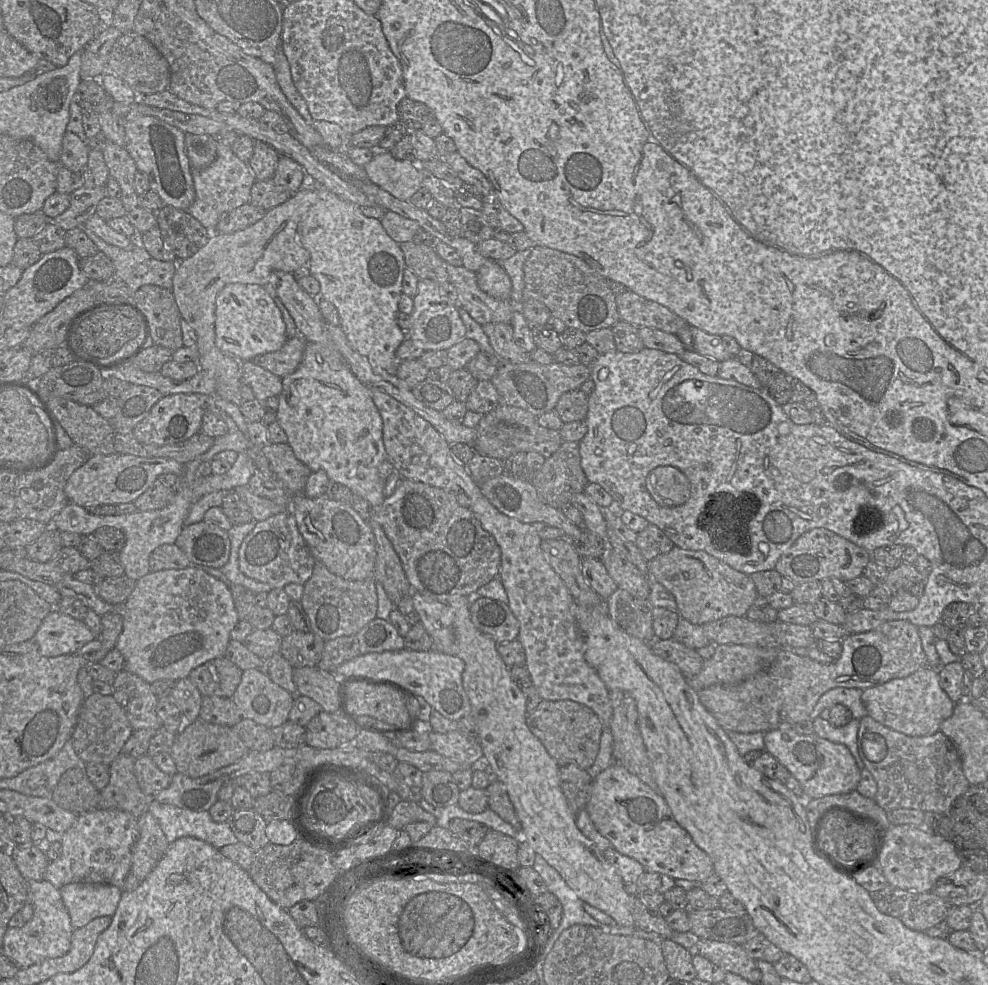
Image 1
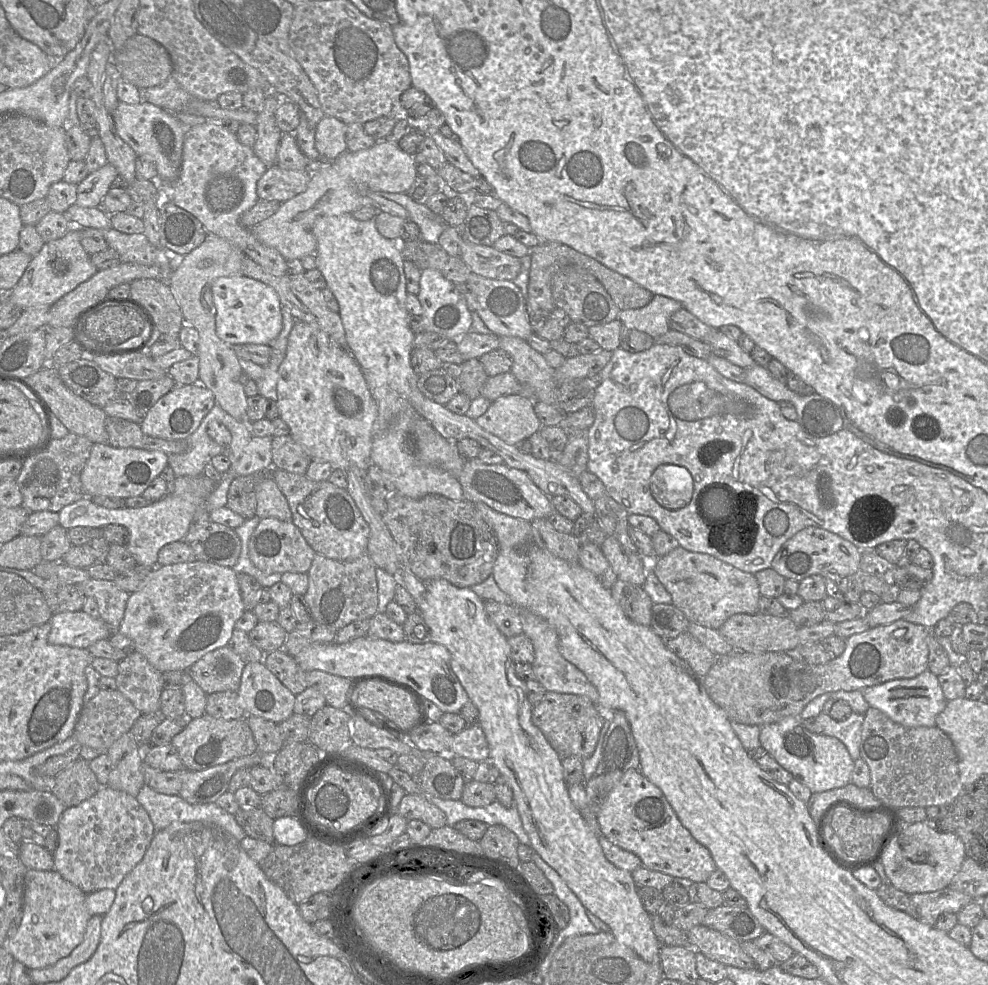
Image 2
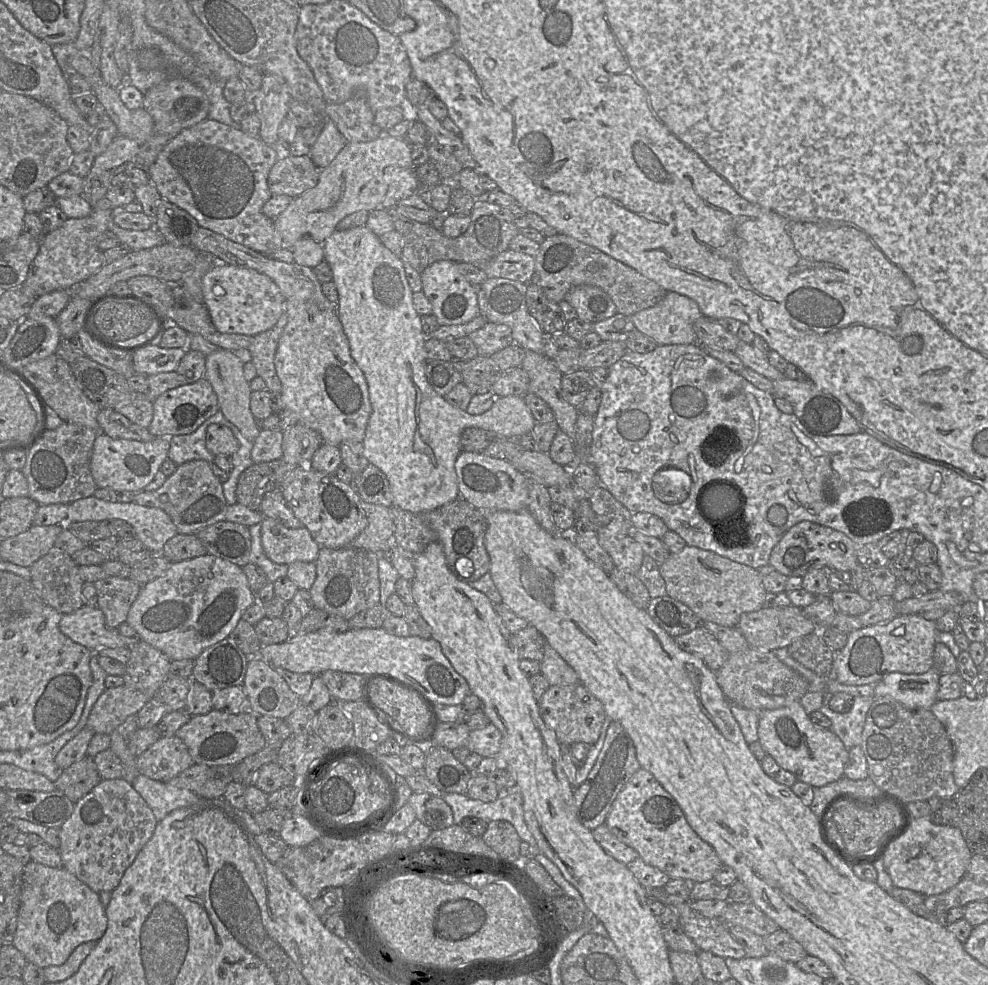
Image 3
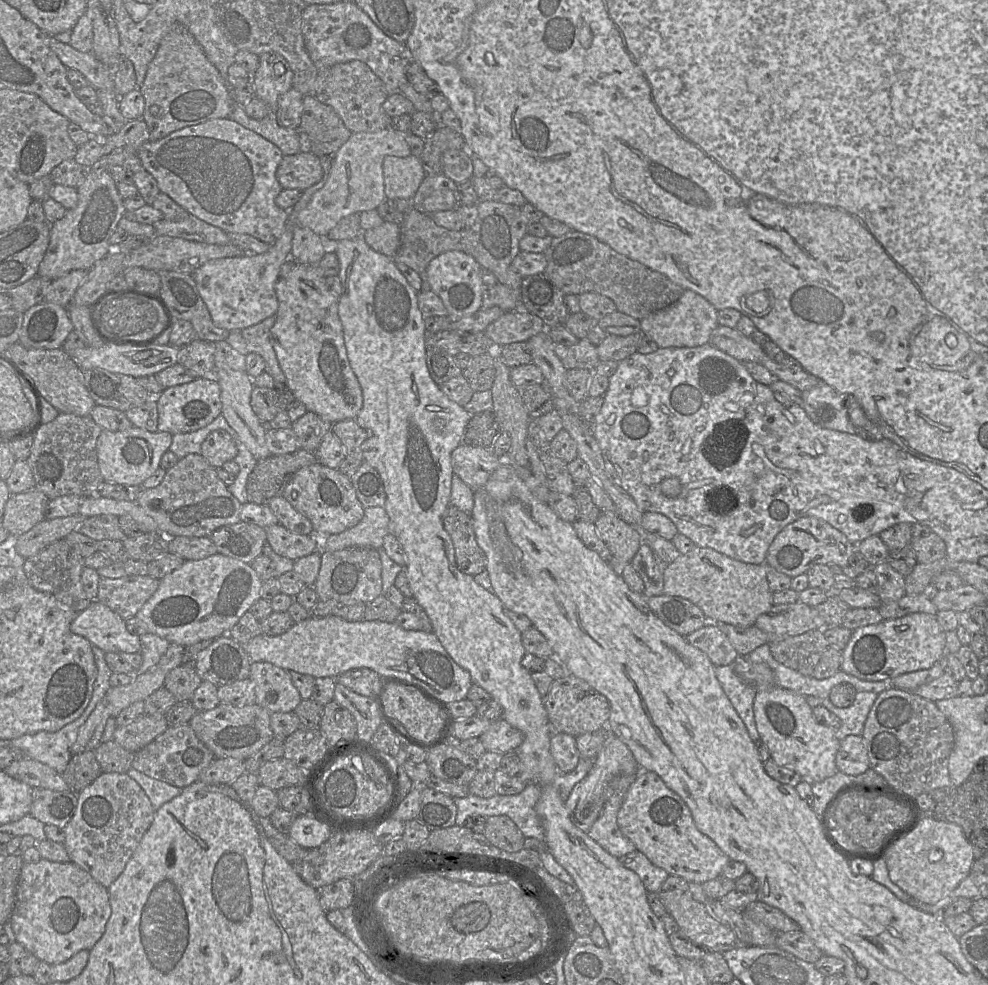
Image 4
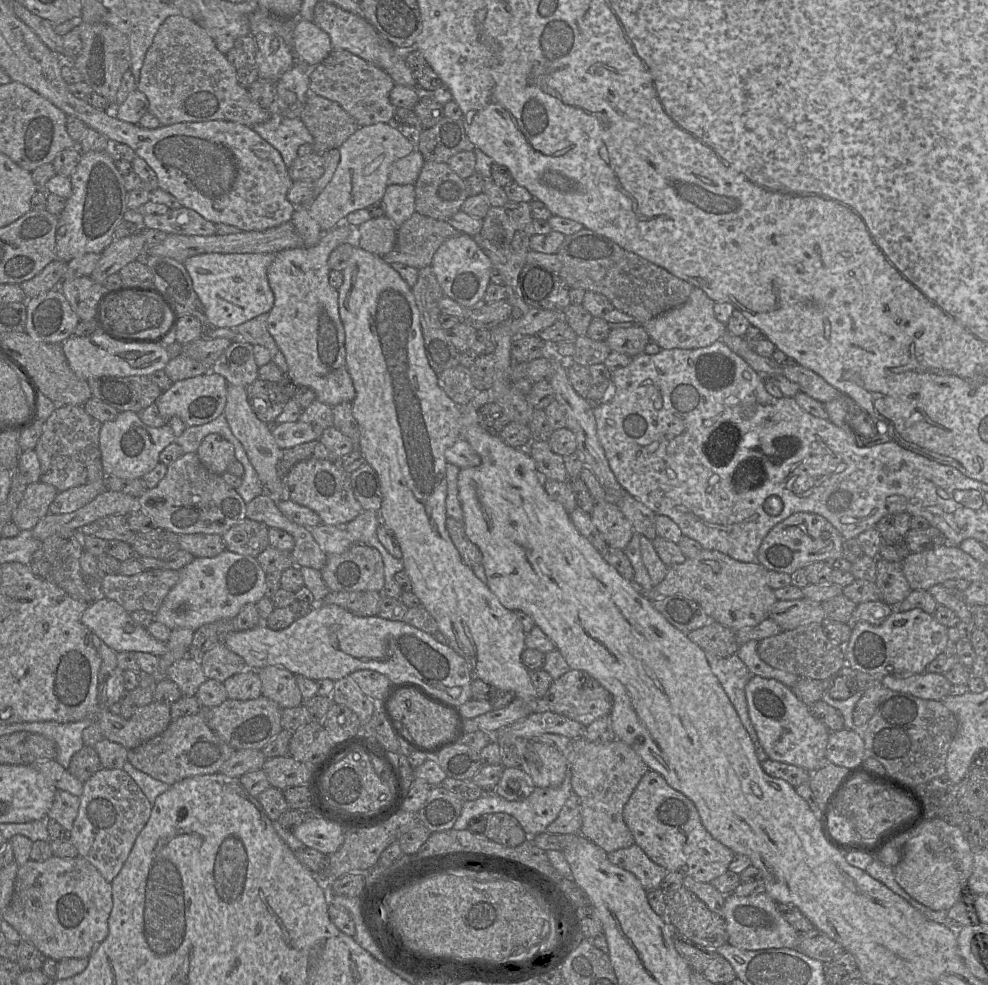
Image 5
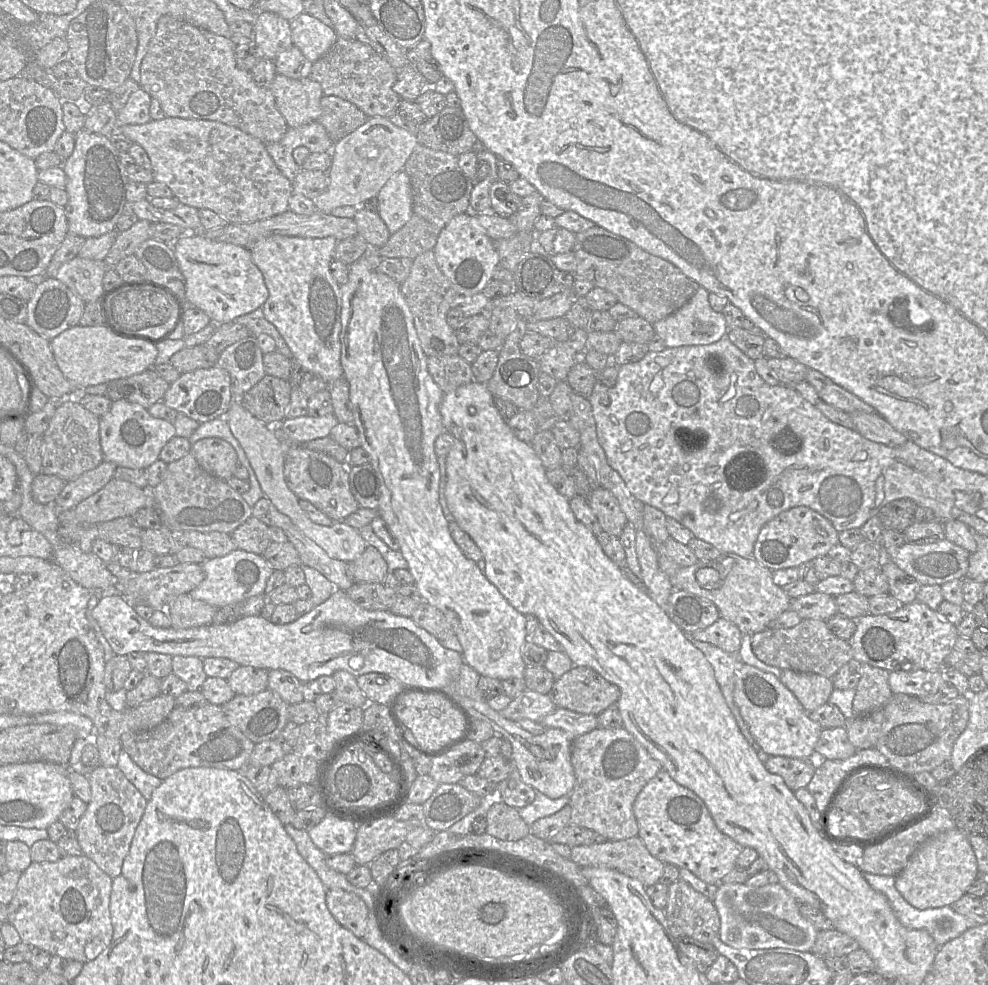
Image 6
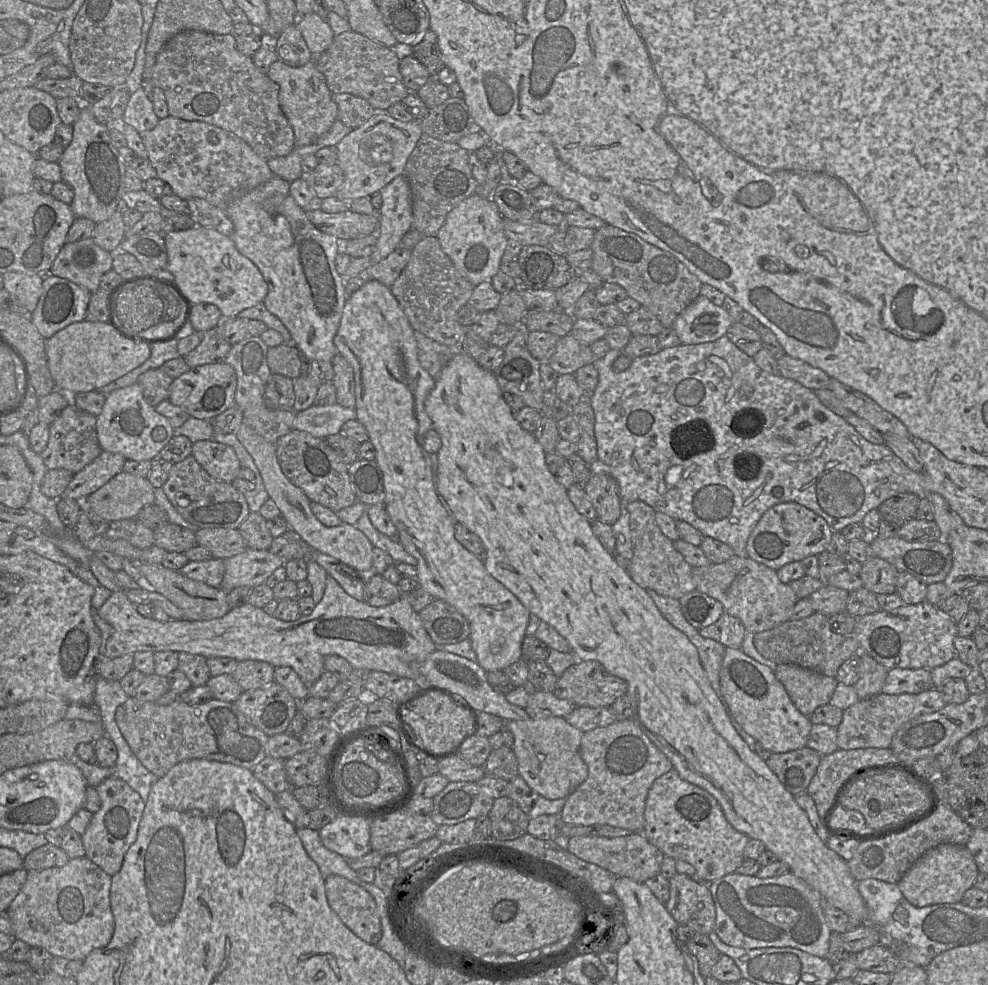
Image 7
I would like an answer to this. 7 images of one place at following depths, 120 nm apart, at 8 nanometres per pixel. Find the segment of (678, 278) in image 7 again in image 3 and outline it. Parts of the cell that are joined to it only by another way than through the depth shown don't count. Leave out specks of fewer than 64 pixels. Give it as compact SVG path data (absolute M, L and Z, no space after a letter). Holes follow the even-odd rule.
M563 233L546 237L540 244L540 249L535 257L532 282L543 290L550 301L557 304L564 300L566 294L576 286L596 286L609 295L616 306L617 313L627 317L655 306L668 292L634 268Z

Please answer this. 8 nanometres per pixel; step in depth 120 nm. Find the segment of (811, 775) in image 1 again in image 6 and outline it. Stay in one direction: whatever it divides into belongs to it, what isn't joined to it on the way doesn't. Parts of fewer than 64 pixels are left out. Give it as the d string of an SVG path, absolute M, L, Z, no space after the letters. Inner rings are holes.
M741 663L735 675L734 701L751 735L769 756L809 759L823 728L809 717L795 695L769 672Z

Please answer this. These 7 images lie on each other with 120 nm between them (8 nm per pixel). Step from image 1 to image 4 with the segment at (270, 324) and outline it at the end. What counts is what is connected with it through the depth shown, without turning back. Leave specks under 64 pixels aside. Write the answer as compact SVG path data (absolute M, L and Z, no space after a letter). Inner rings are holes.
M321 156L323 177L316 184L302 191L298 202L288 211L288 221L278 240L268 251L256 255L244 255L210 260L192 273L197 290L207 306L215 326L232 330L242 330L260 323L276 314L278 299L275 283L280 278L281 265L291 257L293 229L296 216L310 202L315 192L320 190L328 179L333 156Z

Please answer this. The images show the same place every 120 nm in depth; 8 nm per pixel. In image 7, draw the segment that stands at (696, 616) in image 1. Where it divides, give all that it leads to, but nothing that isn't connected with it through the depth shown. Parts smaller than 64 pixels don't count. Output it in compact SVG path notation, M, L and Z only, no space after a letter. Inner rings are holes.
M734 555L729 560L706 567L692 567L695 590L722 603L724 611L736 618L747 632L759 633L788 621L798 597L789 584L781 582L777 571L748 556Z

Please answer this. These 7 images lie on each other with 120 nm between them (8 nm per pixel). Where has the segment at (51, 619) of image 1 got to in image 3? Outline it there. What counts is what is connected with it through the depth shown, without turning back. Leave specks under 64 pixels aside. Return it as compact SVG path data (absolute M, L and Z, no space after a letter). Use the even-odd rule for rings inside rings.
M84 605L70 614L63 614L59 629L72 641L92 652L103 648L127 647L125 638L118 629L107 625L105 615L99 607Z

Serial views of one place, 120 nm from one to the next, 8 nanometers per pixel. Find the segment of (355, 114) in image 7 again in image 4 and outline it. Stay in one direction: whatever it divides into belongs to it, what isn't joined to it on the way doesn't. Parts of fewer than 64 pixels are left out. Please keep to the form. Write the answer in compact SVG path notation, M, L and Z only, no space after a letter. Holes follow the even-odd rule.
M314 95L303 97L299 130L308 135L310 152L319 158L333 156L352 134L336 112Z

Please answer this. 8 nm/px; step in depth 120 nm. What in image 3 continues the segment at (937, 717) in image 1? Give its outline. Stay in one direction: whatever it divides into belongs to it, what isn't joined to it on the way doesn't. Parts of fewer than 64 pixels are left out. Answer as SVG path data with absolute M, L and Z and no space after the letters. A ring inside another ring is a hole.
M931 668L923 674L893 672L874 685L874 697L889 697L908 710L930 709L937 701L939 674Z

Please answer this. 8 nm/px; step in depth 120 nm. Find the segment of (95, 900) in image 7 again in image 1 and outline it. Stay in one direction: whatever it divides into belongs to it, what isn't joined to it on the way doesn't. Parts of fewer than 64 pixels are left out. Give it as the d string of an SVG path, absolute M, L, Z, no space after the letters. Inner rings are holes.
M44 879L27 882L33 916L22 927L8 927L2 945L2 954L14 960L20 969L39 964L47 959L64 956L70 949L74 931L60 890Z

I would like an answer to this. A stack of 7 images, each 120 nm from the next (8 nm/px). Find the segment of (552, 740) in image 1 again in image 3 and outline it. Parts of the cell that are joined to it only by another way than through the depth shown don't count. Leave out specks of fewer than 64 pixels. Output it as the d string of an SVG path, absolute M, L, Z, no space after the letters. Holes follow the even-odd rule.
M580 682L550 685L538 701L538 707L543 722L554 732L561 746L571 746L578 742L592 746L599 738L606 718L603 704Z

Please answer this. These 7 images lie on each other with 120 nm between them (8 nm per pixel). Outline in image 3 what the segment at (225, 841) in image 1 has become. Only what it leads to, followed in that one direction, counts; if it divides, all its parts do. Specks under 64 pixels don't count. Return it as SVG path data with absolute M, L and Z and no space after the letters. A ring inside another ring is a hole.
M138 774L131 784L148 804L157 821L175 809L193 806L202 799L193 791L153 780L143 774Z

